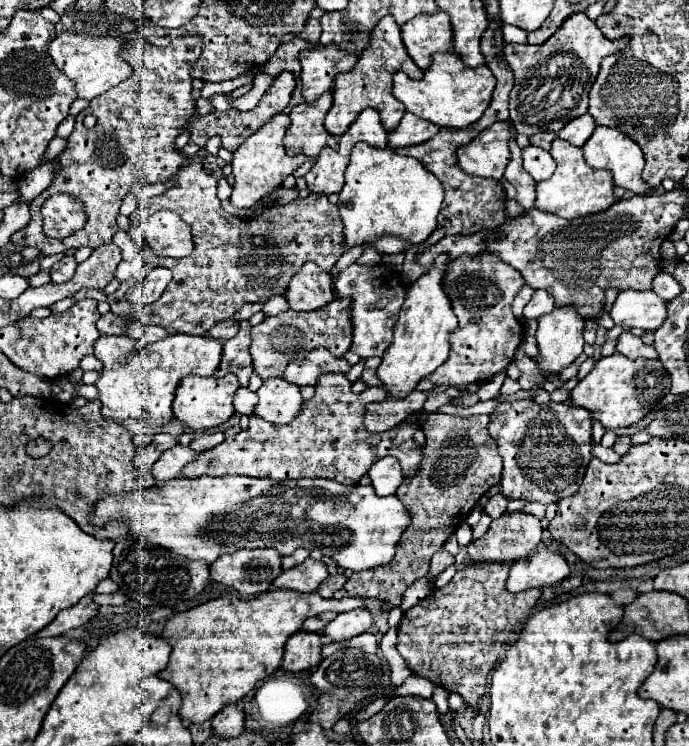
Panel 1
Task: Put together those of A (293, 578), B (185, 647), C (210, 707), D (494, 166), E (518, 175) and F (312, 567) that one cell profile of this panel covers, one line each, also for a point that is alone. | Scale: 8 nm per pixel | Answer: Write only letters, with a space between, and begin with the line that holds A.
A F
B C
D
E

